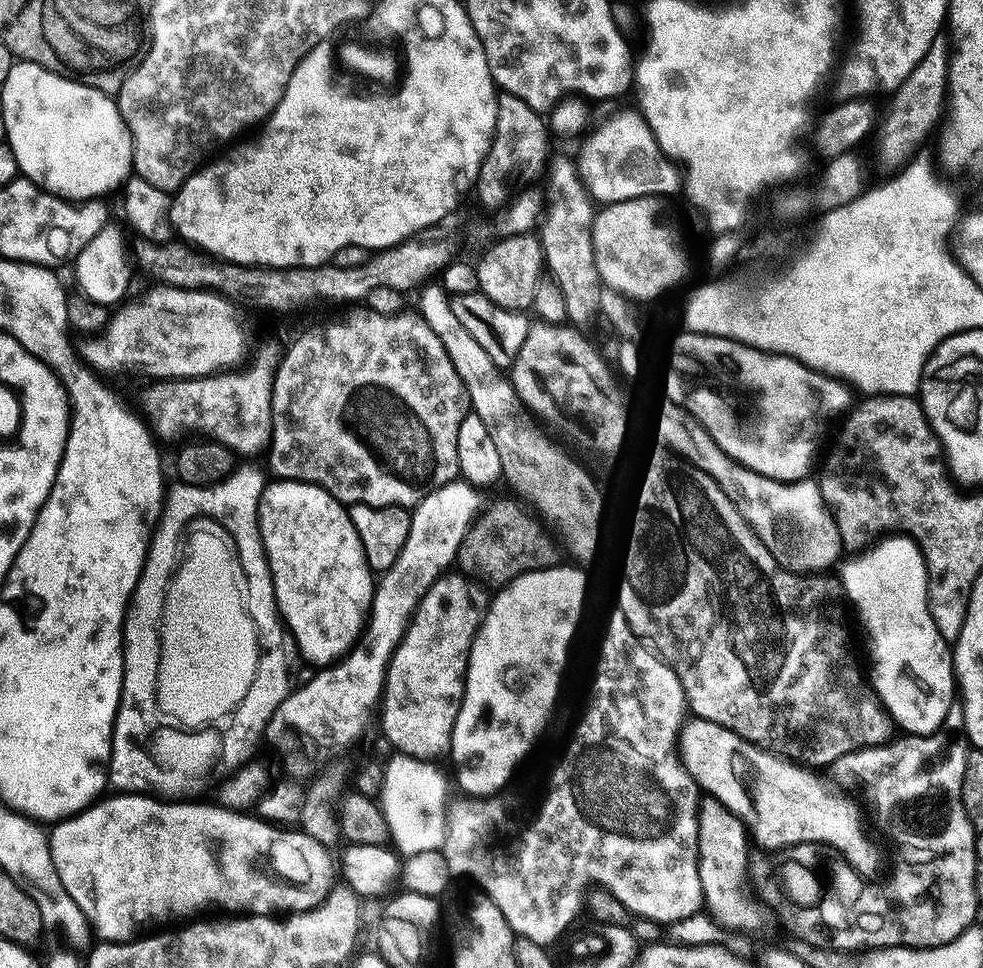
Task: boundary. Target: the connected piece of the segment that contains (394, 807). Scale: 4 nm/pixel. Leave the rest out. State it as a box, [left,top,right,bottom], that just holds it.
[369,733,448,856]

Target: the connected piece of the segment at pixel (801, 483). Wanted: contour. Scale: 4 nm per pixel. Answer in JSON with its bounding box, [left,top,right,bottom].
[714,464,838,574]

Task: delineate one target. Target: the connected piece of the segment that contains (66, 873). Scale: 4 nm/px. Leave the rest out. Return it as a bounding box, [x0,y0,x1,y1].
[48,794,334,942]

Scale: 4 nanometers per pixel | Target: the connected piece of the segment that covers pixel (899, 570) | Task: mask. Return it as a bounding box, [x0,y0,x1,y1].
[842,534,958,736]

